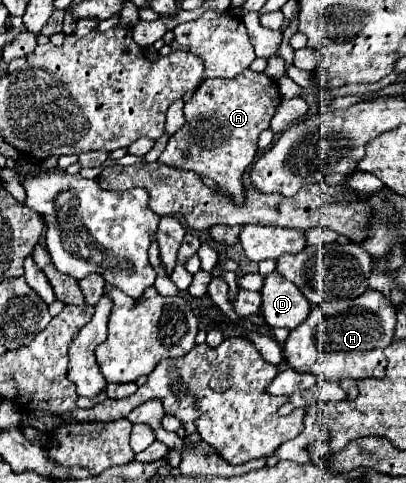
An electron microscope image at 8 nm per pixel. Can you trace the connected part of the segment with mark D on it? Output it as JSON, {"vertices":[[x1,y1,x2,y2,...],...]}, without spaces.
{"vertices":[[276,272,266,276,262,288,262,316,266,318,268,326,294,330,308,318,310,308,310,302,304,298,298,286]]}

